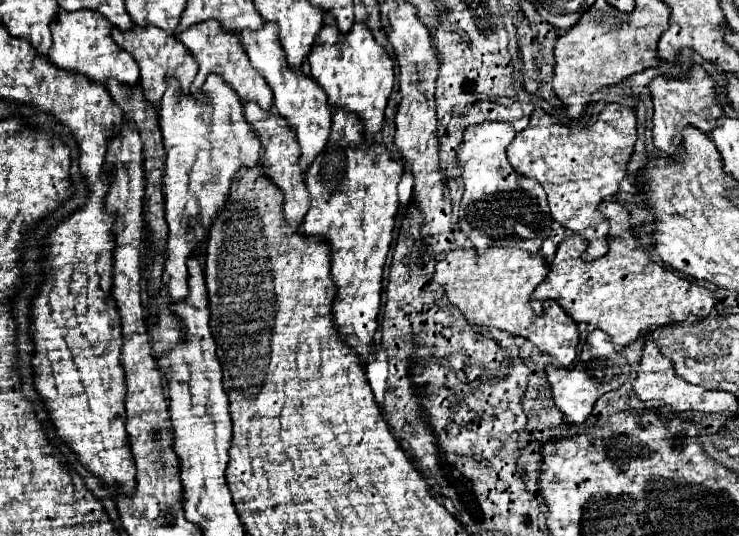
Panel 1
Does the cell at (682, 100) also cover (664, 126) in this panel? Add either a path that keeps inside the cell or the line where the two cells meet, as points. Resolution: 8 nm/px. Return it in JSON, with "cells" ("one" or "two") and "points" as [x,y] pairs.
{"cells":"one","points":[[668,107],[668,132],[662,131]]}

